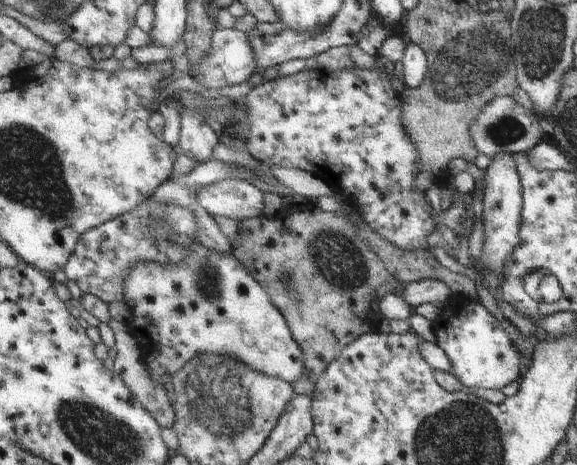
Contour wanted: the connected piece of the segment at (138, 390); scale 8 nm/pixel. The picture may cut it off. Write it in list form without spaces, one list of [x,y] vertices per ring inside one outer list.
[[[111,318],[111,324],[109,326],[116,334],[116,357],[114,360],[114,367],[112,370],[115,374],[119,374],[121,378],[125,380],[125,384],[129,386],[129,390],[132,390],[133,394],[141,400],[141,404],[153,414],[153,418],[156,418],[157,422],[163,428],[174,428],[176,421],[176,414],[169,402],[169,396],[167,396],[167,388],[165,384],[159,384],[153,380],[149,368],[145,366],[143,362],[143,351],[140,344],[135,340],[135,337],[131,334],[130,327],[127,322],[119,322],[114,318]]]

